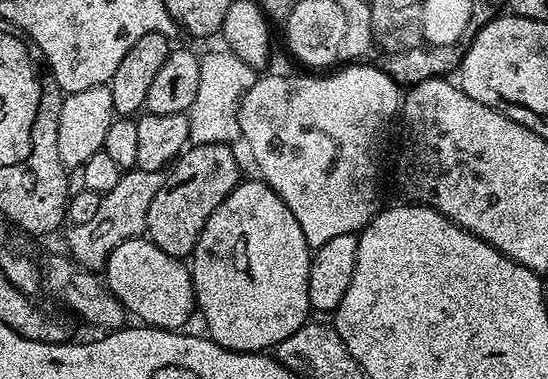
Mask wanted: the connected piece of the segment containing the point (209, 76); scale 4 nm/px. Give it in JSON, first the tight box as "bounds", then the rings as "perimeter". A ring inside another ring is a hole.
{"bounds":[188,51,259,145],"perimeter":[[[211,51],[199,59],[198,91],[189,110],[188,140],[194,145],[230,144],[240,138],[239,101],[259,78],[251,65],[237,59],[230,51],[221,51]]]}

